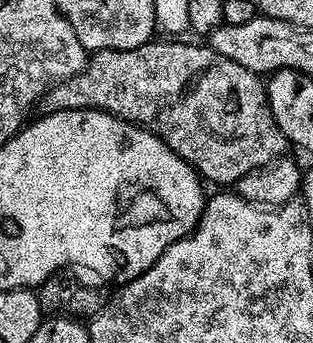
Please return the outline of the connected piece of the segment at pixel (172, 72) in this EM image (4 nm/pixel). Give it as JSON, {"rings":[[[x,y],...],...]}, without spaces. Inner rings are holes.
{"rings":[[[153,40],[129,50],[98,50],[88,63],[65,82],[48,87],[42,99],[43,113],[59,110],[105,110],[117,114],[128,122],[152,131],[182,160],[186,160],[201,179],[235,184],[246,172],[262,168],[273,158],[283,158],[289,153],[288,137],[280,128],[268,103],[268,88],[261,75],[226,60],[211,45],[187,46],[184,40]]]}

